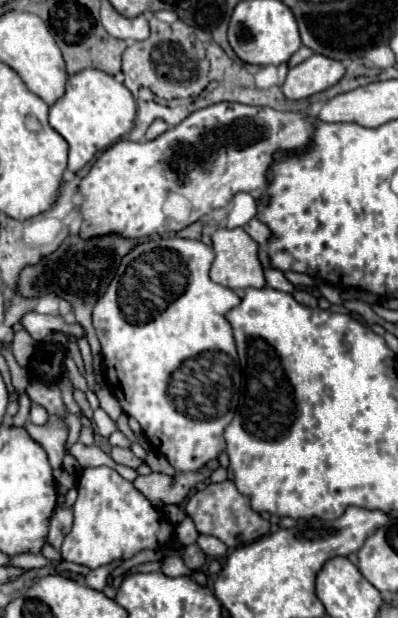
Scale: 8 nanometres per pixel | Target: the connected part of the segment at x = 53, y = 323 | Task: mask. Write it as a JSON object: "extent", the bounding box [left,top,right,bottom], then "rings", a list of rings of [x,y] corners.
{"extent":[20,312,84,340],"rings":[[[26,312],[20,320],[22,328],[34,338],[34,340],[44,340],[46,336],[50,336],[52,332],[64,332],[74,334],[76,338],[80,338],[84,334],[82,326],[78,322],[68,324],[62,316],[48,316],[48,314],[38,314],[38,312]]]}

